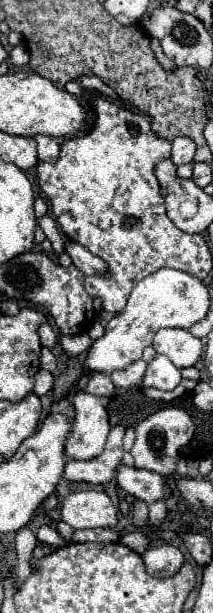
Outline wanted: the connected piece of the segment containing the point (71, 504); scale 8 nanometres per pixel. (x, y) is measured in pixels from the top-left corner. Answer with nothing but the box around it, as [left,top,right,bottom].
[61,492,117,530]

